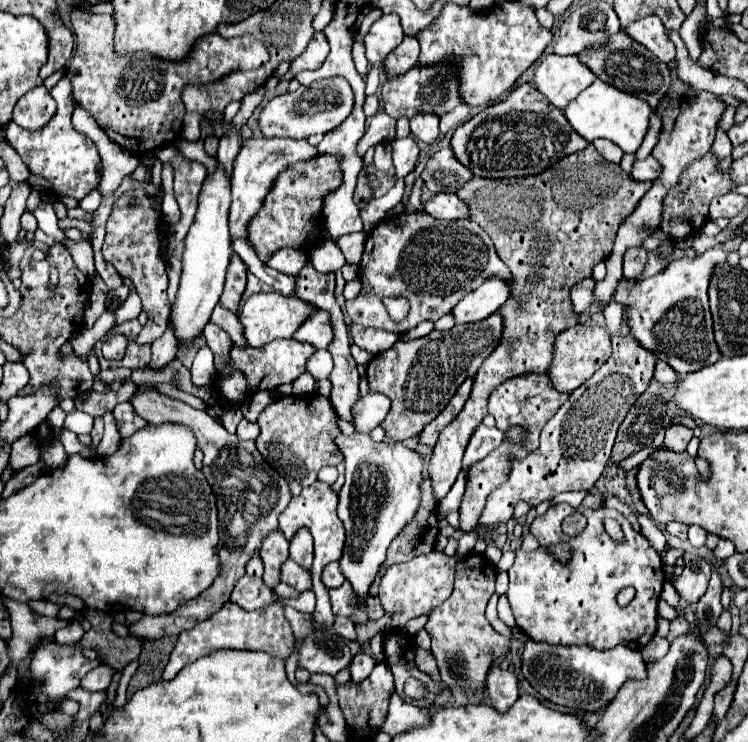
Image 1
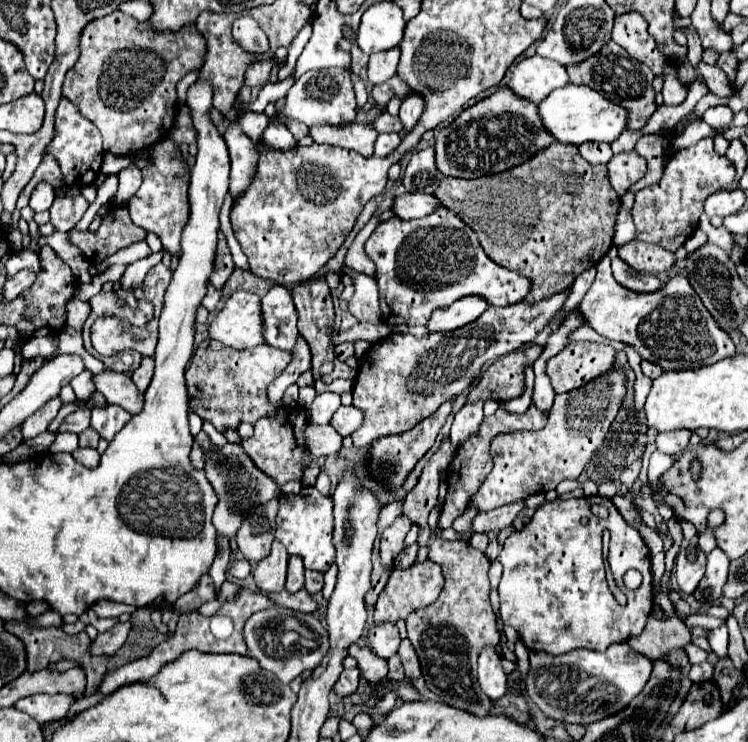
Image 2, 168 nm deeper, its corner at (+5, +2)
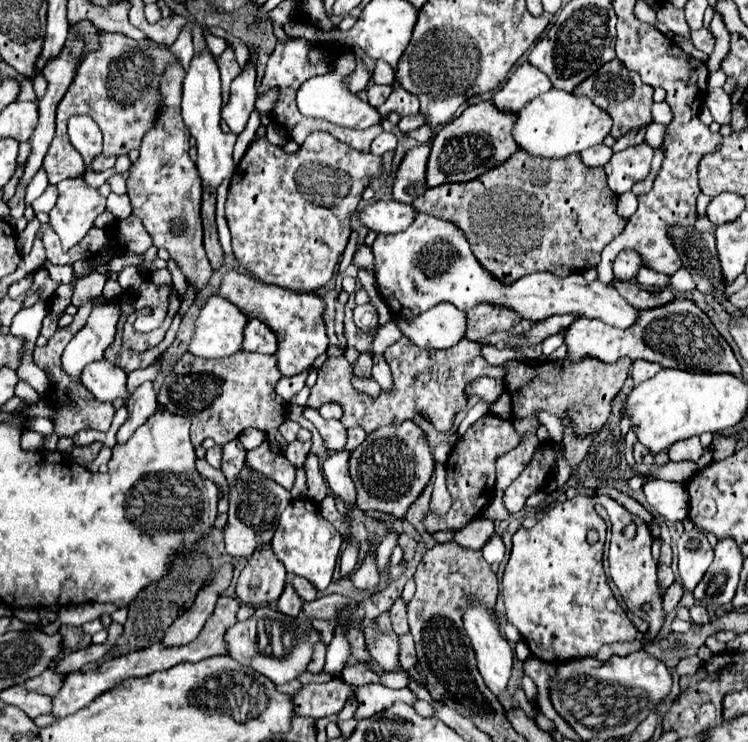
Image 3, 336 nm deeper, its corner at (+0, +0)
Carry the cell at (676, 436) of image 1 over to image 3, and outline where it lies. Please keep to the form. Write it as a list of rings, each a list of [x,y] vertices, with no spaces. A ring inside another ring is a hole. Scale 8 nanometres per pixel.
[[[691,436],[691,440],[679,440],[669,446],[669,458],[673,462],[681,462],[681,460],[697,462],[701,454],[703,454],[703,446],[699,444],[699,436]]]

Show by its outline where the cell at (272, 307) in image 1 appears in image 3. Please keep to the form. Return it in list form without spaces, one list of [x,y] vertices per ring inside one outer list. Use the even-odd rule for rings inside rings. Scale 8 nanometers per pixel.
[[[223,296],[209,298],[197,318],[197,328],[189,344],[189,352],[195,356],[205,356],[205,358],[233,356],[235,352],[243,348],[243,328],[247,326],[247,320],[249,316],[235,304],[229,304],[229,300],[223,300]]]

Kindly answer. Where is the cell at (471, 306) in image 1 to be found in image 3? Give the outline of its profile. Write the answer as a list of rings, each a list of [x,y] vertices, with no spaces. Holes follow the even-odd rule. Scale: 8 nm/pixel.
[[[437,304],[413,320],[395,320],[401,332],[421,348],[451,348],[467,332],[467,314],[453,304]]]

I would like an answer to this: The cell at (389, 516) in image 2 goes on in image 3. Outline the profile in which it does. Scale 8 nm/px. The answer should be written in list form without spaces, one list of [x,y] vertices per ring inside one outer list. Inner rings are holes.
[[[367,552],[361,566],[351,574],[351,582],[355,584],[355,588],[359,588],[363,592],[377,592],[377,588],[379,588],[379,572],[377,572],[373,552]]]

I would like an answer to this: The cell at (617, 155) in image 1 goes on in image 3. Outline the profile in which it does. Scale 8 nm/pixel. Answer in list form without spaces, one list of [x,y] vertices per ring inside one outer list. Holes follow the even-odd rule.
[[[597,144],[595,148],[589,148],[589,150],[581,152],[583,162],[585,162],[587,166],[591,166],[591,168],[605,166],[607,160],[611,160],[611,156],[613,156],[613,150],[611,150],[609,146],[605,146],[605,144]]]

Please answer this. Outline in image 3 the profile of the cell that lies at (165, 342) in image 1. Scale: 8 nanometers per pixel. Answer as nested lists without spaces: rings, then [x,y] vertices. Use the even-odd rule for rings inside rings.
[[[147,380],[143,382],[131,396],[129,404],[127,404],[127,410],[129,410],[129,418],[125,420],[125,424],[119,428],[117,432],[117,442],[123,444],[127,442],[133,432],[147,422],[147,418],[151,416],[151,412],[155,412],[157,408],[157,392],[153,388],[153,382]]]

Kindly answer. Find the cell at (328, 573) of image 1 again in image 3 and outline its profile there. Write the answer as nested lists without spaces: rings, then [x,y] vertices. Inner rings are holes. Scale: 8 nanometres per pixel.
[[[295,576],[295,578],[291,580],[291,584],[295,586],[295,590],[297,590],[297,594],[301,596],[301,600],[315,600],[317,594],[319,594],[319,592],[315,592],[315,586],[313,586],[309,580],[303,580],[301,576]]]

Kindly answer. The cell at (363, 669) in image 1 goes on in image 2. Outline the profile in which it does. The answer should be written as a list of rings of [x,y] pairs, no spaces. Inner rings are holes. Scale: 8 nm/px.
[[[358,668],[344,670],[342,676],[340,676],[340,680],[334,684],[334,692],[336,692],[336,696],[344,698],[344,696],[354,694],[356,688],[358,688],[358,682],[360,682],[360,672],[358,672]]]

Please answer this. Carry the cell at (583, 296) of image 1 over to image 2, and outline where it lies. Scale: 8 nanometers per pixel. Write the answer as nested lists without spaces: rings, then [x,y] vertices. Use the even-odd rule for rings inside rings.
[[[558,292],[534,304],[520,302],[506,308],[490,306],[478,320],[470,322],[462,330],[454,330],[454,334],[428,334],[422,338],[392,334],[376,342],[360,358],[360,368],[352,390],[352,404],[364,412],[362,426],[352,434],[354,446],[362,448],[376,438],[406,432],[422,418],[434,414],[440,404],[456,400],[456,396],[470,388],[486,360],[496,360],[502,354],[530,344],[536,334],[548,326],[552,316],[560,312],[566,294],[568,292]]]

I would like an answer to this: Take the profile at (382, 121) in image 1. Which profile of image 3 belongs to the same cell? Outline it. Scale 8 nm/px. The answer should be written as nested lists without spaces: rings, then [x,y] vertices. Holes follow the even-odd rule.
[[[419,112],[419,114],[415,114],[415,116],[403,116],[401,120],[399,120],[399,124],[397,124],[397,130],[401,130],[401,132],[411,132],[411,130],[417,130],[419,126],[423,126],[425,124],[425,118],[423,118],[423,114]]]

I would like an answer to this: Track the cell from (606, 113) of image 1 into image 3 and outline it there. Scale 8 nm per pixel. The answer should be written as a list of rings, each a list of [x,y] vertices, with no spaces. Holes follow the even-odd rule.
[[[549,90],[531,100],[519,110],[519,120],[513,128],[513,138],[521,150],[533,156],[563,158],[575,152],[583,152],[595,144],[601,144],[611,132],[611,116],[603,108],[591,104],[587,96],[573,96],[563,90]]]

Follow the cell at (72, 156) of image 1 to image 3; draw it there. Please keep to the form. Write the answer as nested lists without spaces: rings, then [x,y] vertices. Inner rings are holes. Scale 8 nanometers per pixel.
[[[71,116],[69,120],[69,138],[77,152],[83,156],[87,168],[91,168],[91,160],[103,152],[101,130],[89,116]]]

